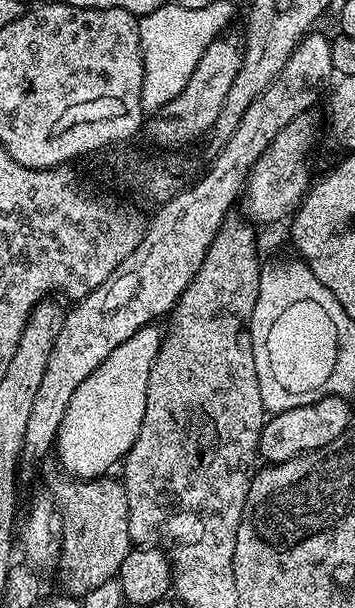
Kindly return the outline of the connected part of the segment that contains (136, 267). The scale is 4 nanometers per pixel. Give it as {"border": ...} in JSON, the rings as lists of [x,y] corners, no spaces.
{"border":[[[313,30],[300,39],[300,43],[290,54],[286,66],[282,66],[282,70],[274,78],[274,82],[270,82],[270,86],[266,86],[266,90],[258,94],[254,102],[250,102],[246,114],[242,114],[242,122],[238,130],[234,130],[234,134],[230,134],[230,138],[219,145],[220,153],[217,154],[216,161],[209,166],[208,173],[193,188],[181,187],[174,198],[159,205],[153,211],[156,213],[147,221],[144,237],[142,242],[138,242],[134,254],[130,254],[126,262],[119,264],[110,274],[110,278],[102,282],[102,286],[98,286],[86,298],[82,298],[75,306],[67,309],[62,330],[58,330],[58,338],[54,338],[54,350],[50,350],[50,362],[46,362],[46,374],[42,374],[42,382],[38,385],[38,394],[34,398],[34,407],[30,410],[30,419],[26,422],[23,450],[25,457],[44,456],[47,452],[49,455],[56,443],[58,430],[66,418],[66,406],[72,404],[74,390],[78,390],[82,382],[86,382],[90,374],[94,374],[98,366],[106,358],[110,358],[116,348],[122,346],[122,342],[129,340],[136,332],[144,331],[156,322],[159,316],[167,317],[175,308],[186,286],[190,286],[194,274],[198,274],[206,258],[206,250],[210,250],[210,242],[214,242],[218,230],[229,215],[228,207],[235,202],[239,192],[241,195],[245,189],[254,162],[258,162],[266,146],[270,146],[270,142],[278,138],[278,130],[290,126],[295,116],[303,116],[312,110],[308,108],[315,106],[316,99],[320,95],[320,99],[325,95],[326,85],[334,76],[330,58],[331,49],[332,40],[324,37],[320,30]]]}

